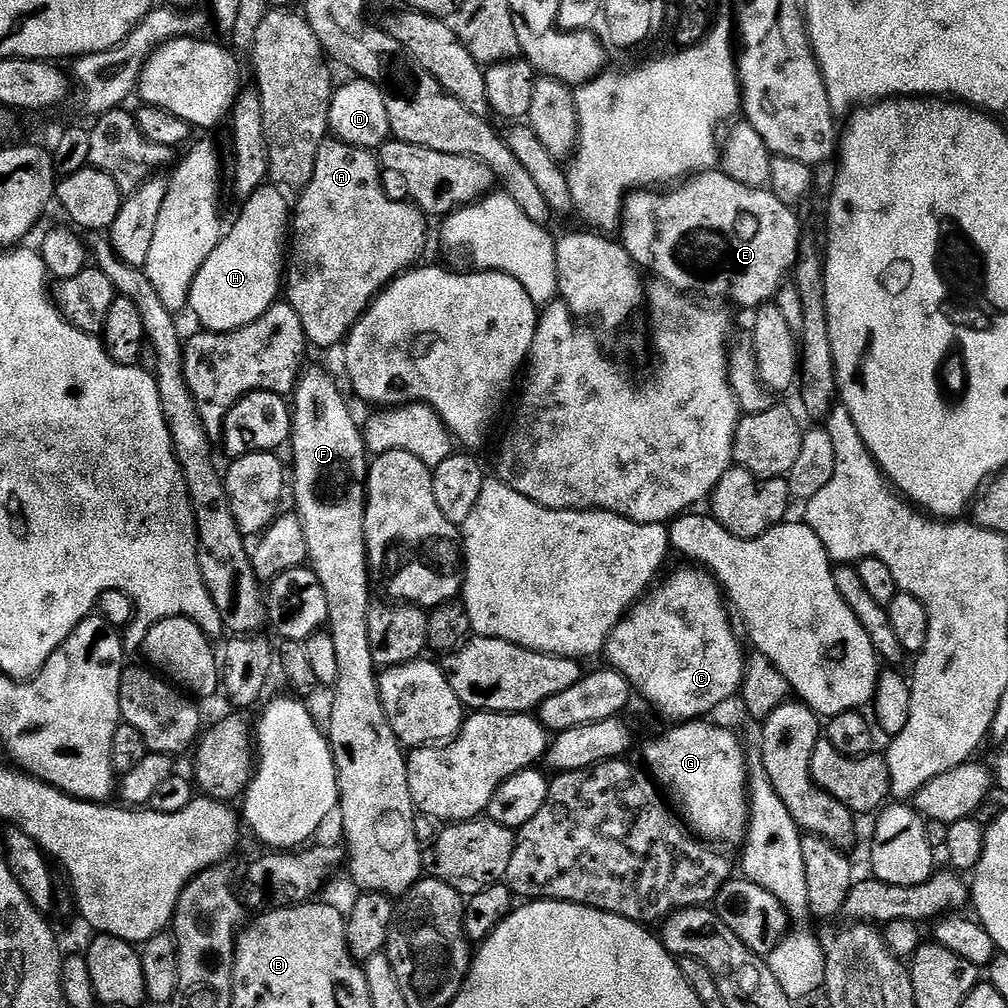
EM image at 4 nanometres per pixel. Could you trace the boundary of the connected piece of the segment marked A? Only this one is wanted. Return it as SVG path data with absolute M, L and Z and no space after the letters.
M328 138L318 150L317 166L314 170L312 180L303 185L302 190L304 190L304 193L301 194L300 201L295 201L294 215L291 217L290 251L286 256L286 303L298 314L309 345L316 347L317 344L320 348L328 348L331 344L336 343L336 345L339 345L347 337L348 333L351 332L357 320L363 316L369 304L380 295L380 291L391 280L395 280L401 272L406 272L409 268L419 265L421 263L420 255L428 248L429 217L407 199L404 199L405 201L391 200L384 193L384 184L380 181L380 176L382 177L382 165L379 159L369 149L360 148L357 145L350 145L337 138Z

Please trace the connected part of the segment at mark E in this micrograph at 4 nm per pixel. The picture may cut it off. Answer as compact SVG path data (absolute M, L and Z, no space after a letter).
M709 170L697 172L667 190L633 190L629 192L624 198L624 212L620 216L618 239L636 265L644 270L649 268L656 275L653 277L659 278L663 283L678 289L679 292L695 294L697 297L707 298L709 301L729 300L730 303L737 304L740 308L756 310L761 305L767 305L777 295L796 267L802 236L800 236L800 220L792 212L795 211L780 201L771 190L742 186L742 182L734 182L734 178L727 176L723 170Z

